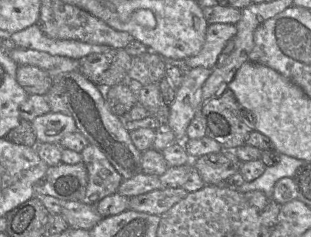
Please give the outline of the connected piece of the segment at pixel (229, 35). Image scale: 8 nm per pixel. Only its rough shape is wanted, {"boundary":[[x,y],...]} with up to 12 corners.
{"boundary":[[209,24],[201,51],[185,58],[188,68],[213,69],[235,24]]}

